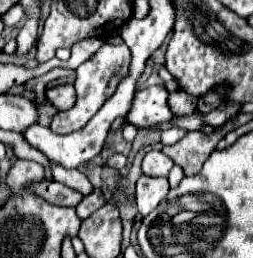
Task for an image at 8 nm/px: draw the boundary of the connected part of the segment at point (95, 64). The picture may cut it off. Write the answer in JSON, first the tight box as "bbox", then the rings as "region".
{"bbox":[52,44,130,134],"region":[[[104,44],[90,60],[86,60],[84,64],[80,64],[76,68],[76,94],[78,100],[74,104],[74,108],[66,110],[66,112],[58,112],[54,116],[52,122],[52,130],[58,134],[70,134],[74,130],[80,130],[88,124],[88,120],[102,108],[102,104],[108,100],[110,92],[114,92],[114,88],[118,86],[118,80],[122,80],[122,76],[126,76],[126,68],[130,66],[130,48],[126,48],[126,44]]]}

